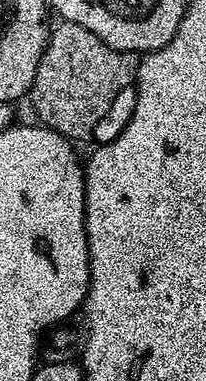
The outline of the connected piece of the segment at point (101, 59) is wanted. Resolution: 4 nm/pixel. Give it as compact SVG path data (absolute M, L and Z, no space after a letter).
M61 20L58 28L49 33L49 43L45 45L39 58L39 70L35 70L35 82L29 87L28 103L33 103L33 112L40 123L52 132L58 132L70 142L85 140L93 132L93 127L109 112L109 107L117 100L117 95L137 78L139 56L136 52L120 52L107 42L103 42L91 30L70 20Z

